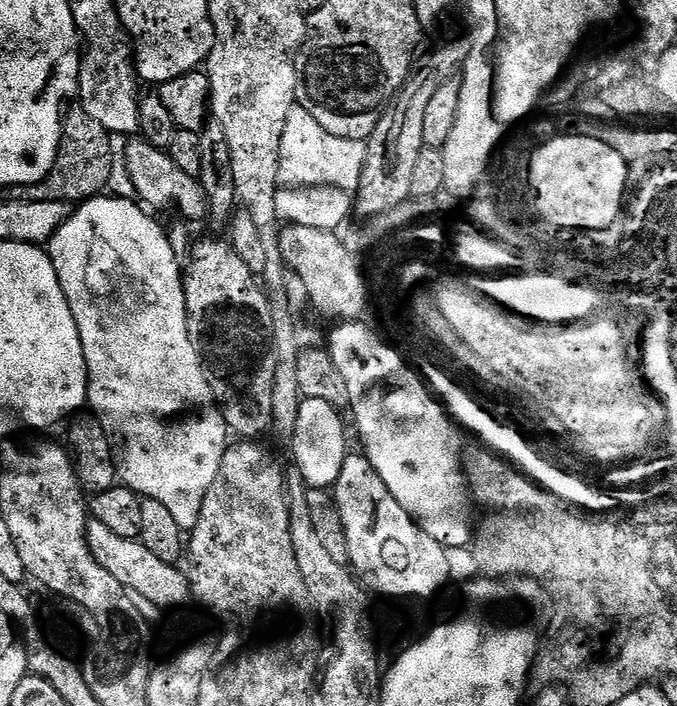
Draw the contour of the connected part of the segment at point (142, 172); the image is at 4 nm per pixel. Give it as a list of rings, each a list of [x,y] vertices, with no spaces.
[[[132,138],[125,144],[128,145],[124,148],[124,172],[128,175],[133,190],[136,191],[135,199],[141,205],[149,209],[176,207],[185,216],[183,217],[185,221],[205,219],[206,201],[197,177],[178,170],[178,166],[174,166],[165,149],[155,148],[154,145],[146,143],[143,138]]]

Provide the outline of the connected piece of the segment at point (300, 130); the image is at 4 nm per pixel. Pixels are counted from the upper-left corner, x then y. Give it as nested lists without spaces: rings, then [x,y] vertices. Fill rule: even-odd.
[[[297,106],[290,110],[286,130],[282,130],[278,178],[285,188],[341,188],[352,194],[360,184],[367,153],[365,141],[338,138],[322,130],[308,111]]]

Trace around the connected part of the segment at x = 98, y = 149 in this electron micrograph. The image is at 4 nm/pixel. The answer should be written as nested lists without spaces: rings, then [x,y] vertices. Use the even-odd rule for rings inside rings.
[[[79,106],[69,107],[63,113],[60,126],[60,149],[62,156],[56,156],[58,170],[52,170],[49,176],[36,184],[38,202],[47,200],[63,200],[65,202],[83,202],[93,196],[101,195],[112,176],[112,144],[110,133],[86,110]],[[109,140],[109,141],[108,141]]]

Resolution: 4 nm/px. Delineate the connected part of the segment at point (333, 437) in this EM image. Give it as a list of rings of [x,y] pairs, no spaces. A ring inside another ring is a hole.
[[[318,398],[301,399],[298,422],[290,437],[292,456],[296,459],[295,471],[300,473],[308,488],[331,489],[342,474],[342,462],[350,455],[348,436],[344,433],[344,420],[341,409],[330,406]]]

